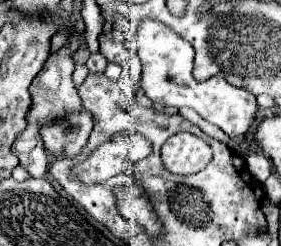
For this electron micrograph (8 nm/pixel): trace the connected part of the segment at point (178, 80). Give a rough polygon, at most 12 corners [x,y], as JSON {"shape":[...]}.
{"shape":[[161,21],[135,31],[151,102],[191,107],[231,139],[257,117],[255,95],[193,81],[195,51]]}

